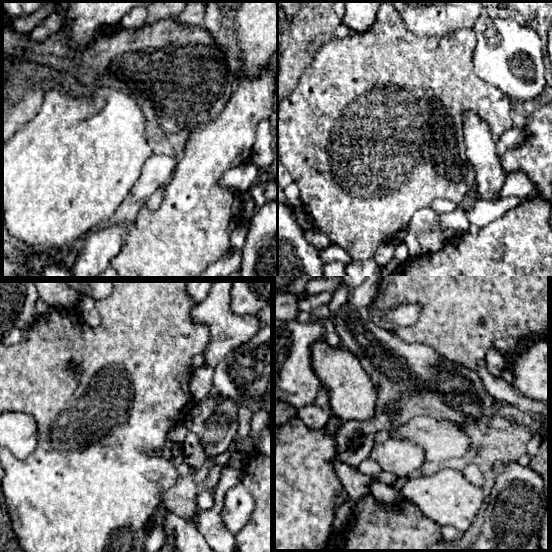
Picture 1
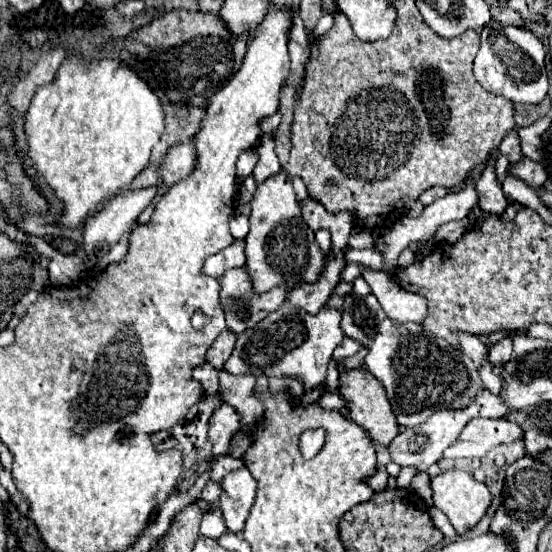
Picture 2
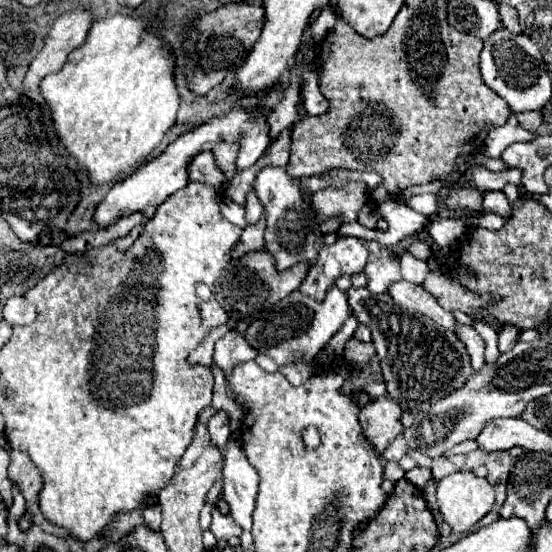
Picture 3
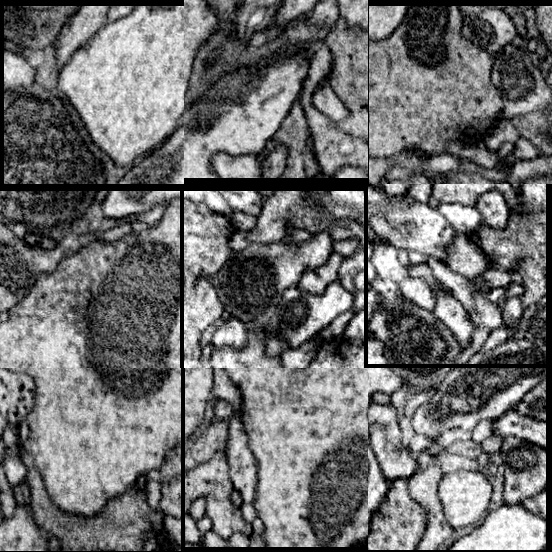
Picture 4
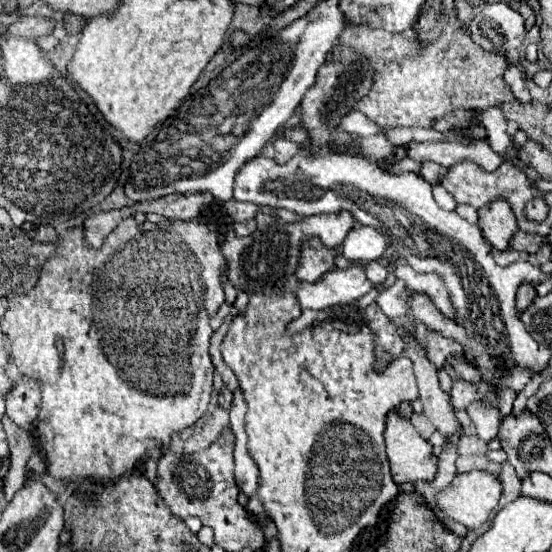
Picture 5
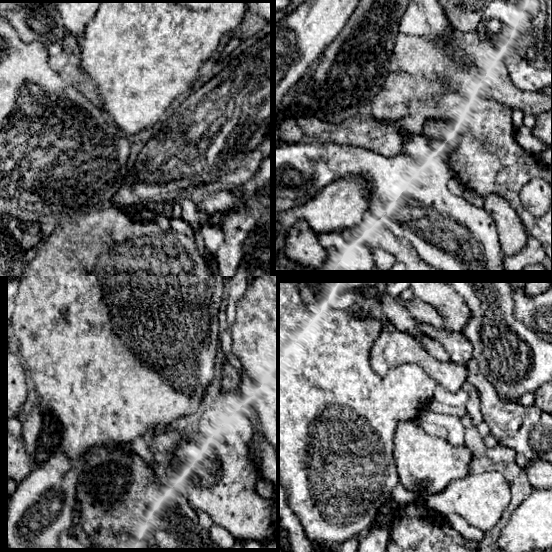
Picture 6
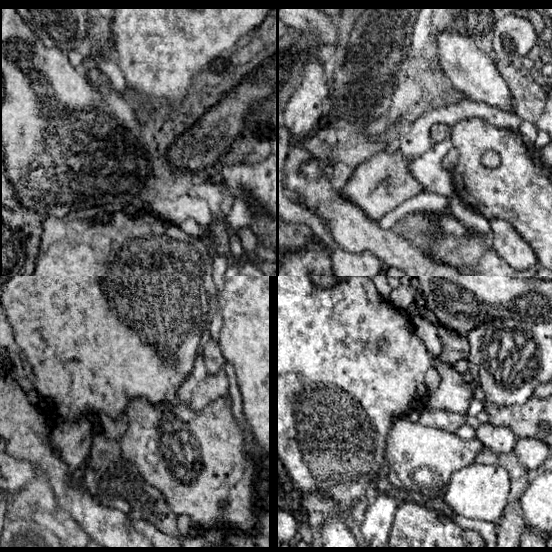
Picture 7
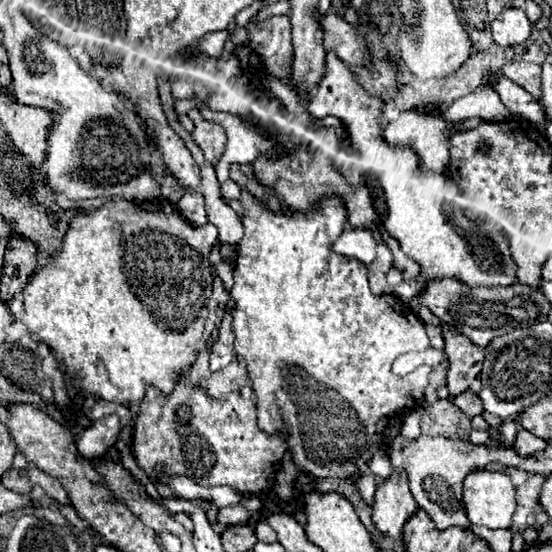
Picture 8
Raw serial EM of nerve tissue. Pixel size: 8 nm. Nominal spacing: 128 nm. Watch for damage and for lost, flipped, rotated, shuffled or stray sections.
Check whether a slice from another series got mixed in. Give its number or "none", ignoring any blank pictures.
none

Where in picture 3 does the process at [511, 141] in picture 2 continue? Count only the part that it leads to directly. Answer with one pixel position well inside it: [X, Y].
[533, 158]

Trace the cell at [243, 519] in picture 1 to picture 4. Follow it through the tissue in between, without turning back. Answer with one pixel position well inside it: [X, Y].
[244, 466]

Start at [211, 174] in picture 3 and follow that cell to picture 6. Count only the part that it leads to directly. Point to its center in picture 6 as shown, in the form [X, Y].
[446, 231]

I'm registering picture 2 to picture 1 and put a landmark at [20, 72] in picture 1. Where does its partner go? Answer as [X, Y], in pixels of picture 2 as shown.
[17, 69]

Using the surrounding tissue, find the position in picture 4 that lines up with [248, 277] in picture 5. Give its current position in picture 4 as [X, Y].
[243, 283]

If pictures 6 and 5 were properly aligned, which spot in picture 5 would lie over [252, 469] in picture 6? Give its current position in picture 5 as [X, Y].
[243, 477]

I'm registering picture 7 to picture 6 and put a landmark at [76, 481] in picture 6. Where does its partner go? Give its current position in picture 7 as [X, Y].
[64, 477]

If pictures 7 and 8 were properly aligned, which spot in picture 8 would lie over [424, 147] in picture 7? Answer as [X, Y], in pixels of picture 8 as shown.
[417, 137]

